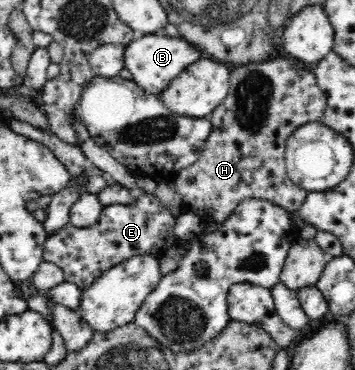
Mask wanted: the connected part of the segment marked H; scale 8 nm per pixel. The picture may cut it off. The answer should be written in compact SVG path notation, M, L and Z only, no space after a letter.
M289 56L232 66L229 85L228 96L207 117L212 123L212 131L204 141L198 160L173 177L183 211L192 212L219 225L228 221L238 204L247 199L268 200L287 211L297 211L304 203L307 191L288 178L284 158L286 141L299 126L321 121L327 107L325 92L318 86L312 69L295 63Z

